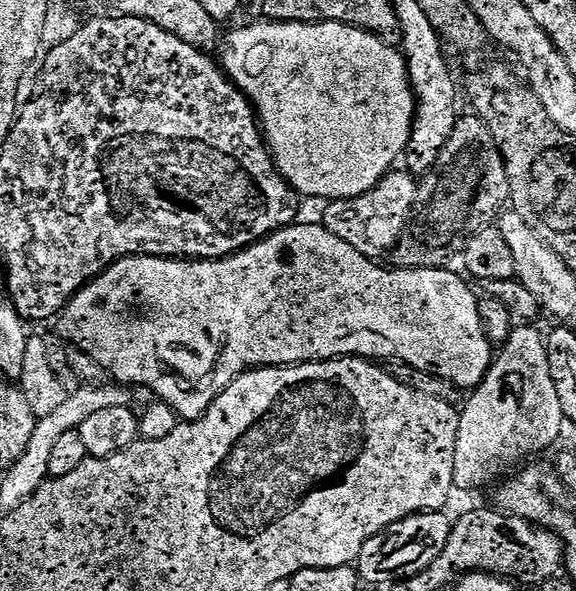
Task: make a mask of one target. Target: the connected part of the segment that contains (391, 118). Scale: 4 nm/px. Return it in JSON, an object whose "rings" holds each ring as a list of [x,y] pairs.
{"rings":[[[261,20],[256,23],[254,30],[245,34],[246,42],[237,42],[229,54],[229,70],[227,74],[235,83],[238,90],[249,99],[260,125],[263,127],[263,138],[267,149],[277,167],[277,171],[284,176],[286,182],[298,195],[309,198],[325,198],[336,200],[339,198],[354,198],[363,196],[371,188],[394,169],[393,161],[404,155],[408,144],[409,133],[413,126],[415,99],[413,87],[409,83],[405,59],[400,49],[382,42],[375,34],[367,30],[360,30],[358,26],[346,26],[344,22],[270,22]]]}

